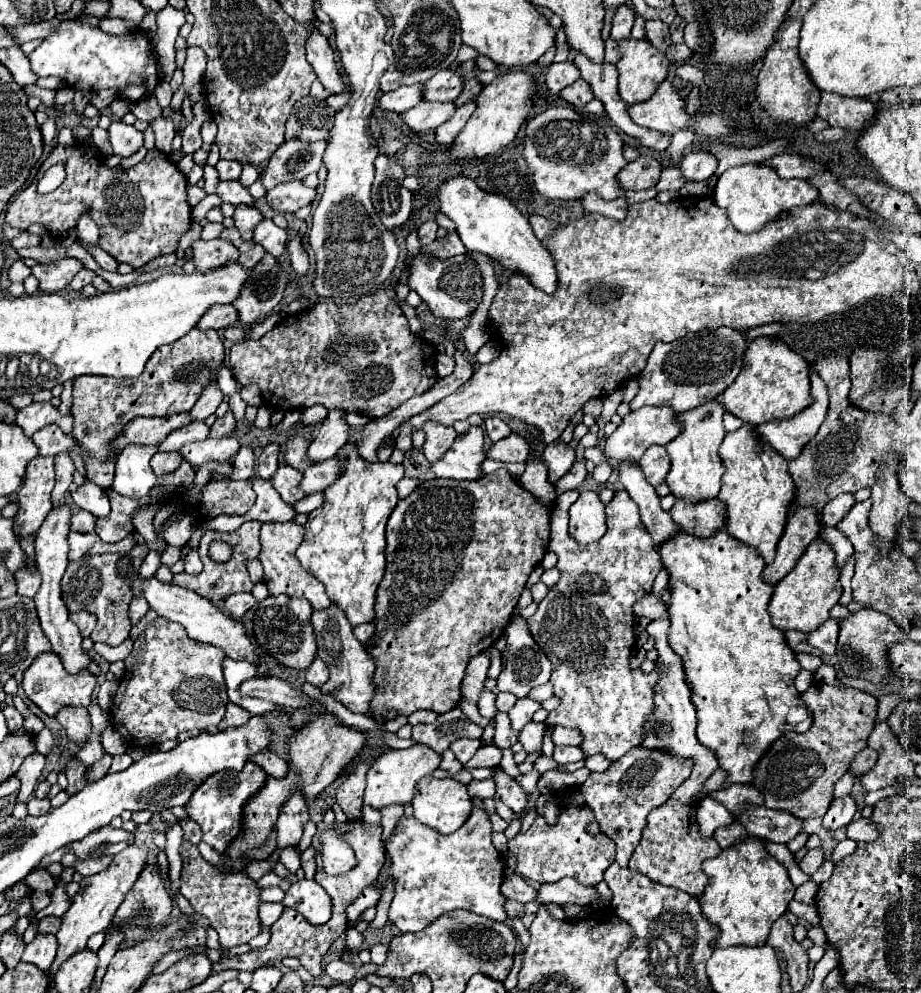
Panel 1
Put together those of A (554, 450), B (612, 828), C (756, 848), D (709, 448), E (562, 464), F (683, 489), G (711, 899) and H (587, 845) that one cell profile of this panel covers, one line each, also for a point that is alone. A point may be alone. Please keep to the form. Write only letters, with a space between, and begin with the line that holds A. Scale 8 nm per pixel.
A E
B
C G
D F
H

